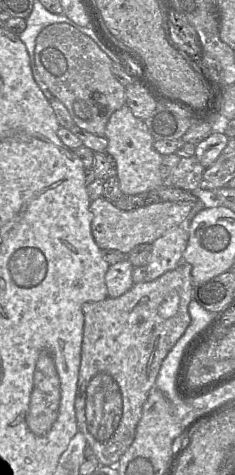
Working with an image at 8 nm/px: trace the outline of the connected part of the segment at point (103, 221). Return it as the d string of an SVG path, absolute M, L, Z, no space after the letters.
M201 194L197 202L161 202L154 203L132 211L122 211L103 197L90 203L93 215L91 223L92 235L101 249L117 250L127 254L139 244L152 244L169 229L191 222L195 213L209 204L208 194Z

